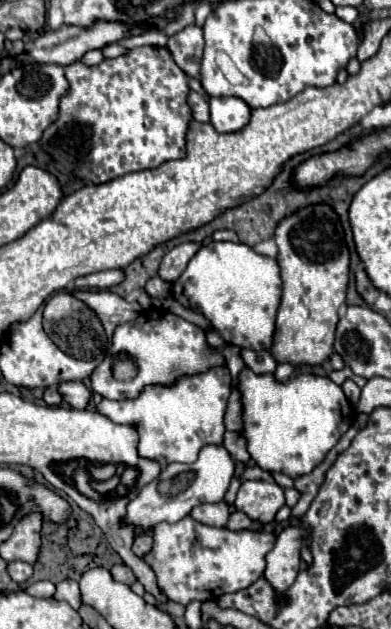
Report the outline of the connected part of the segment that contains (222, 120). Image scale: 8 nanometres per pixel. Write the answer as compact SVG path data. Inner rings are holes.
M210 98L210 124L216 132L236 132L250 120L250 106L238 98Z

